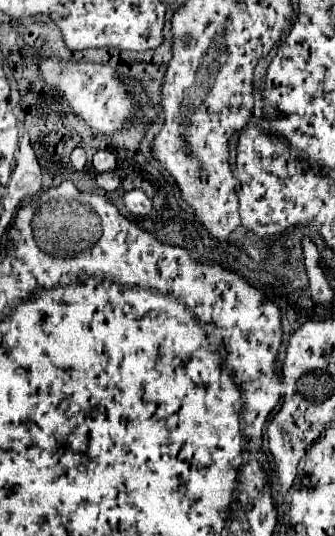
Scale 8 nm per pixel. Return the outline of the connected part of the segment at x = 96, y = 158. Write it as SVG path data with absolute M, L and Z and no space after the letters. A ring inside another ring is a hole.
M97 151L93 155L93 167L99 171L99 173L105 173L105 171L113 171L115 169L115 155L111 151Z

